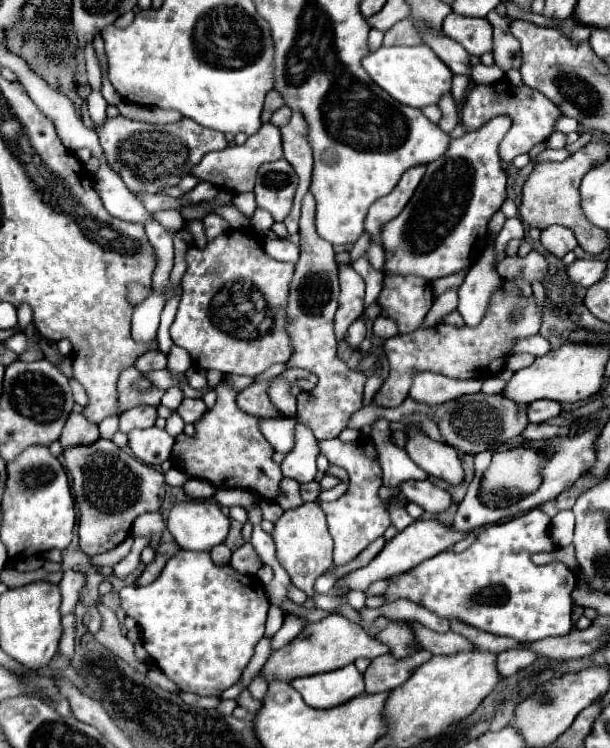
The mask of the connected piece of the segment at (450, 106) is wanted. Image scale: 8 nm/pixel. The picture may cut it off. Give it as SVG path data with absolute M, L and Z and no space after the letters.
M448 94L448 98L444 98L444 102L440 102L440 110L442 110L442 118L438 124L442 126L444 132L452 132L458 126L460 116L458 116L458 108L450 94Z

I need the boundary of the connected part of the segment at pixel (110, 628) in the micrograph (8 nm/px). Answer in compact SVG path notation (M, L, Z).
M98 604L98 610L100 610L100 614L102 614L104 624L102 624L102 630L96 634L96 640L98 640L102 646L106 646L110 652L114 652L116 656L120 656L124 662L128 662L134 670L138 670L138 672L142 672L142 674L148 674L148 670L150 670L148 664L144 664L144 662L140 662L140 660L136 658L132 642L120 632L116 614L114 614L110 608L102 606L102 604Z

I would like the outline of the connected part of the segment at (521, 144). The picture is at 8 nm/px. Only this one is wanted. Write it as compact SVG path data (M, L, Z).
M506 78L490 86L472 86L462 106L462 124L466 126L466 130L470 132L482 128L488 120L496 116L512 118L512 128L506 132L498 148L502 162L512 162L518 154L526 154L534 144L544 142L548 138L548 134L554 130L554 122L560 116L560 110L552 106L552 102L548 102L548 98L544 98L544 94L540 94L538 90L532 90L528 86L516 88Z

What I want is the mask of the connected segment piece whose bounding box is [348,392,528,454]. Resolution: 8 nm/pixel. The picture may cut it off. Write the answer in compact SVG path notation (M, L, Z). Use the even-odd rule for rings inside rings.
M466 394L460 396L456 400L444 402L440 406L424 406L424 404L416 404L410 396L396 408L378 408L378 406L368 406L368 408L360 408L356 414L352 414L352 424L348 424L348 428L356 428L362 430L364 426L372 426L376 420L386 418L392 424L420 424L426 418L432 420L438 428L440 434L444 436L446 444L450 444L452 448L464 452L464 454L478 454L482 450L492 450L494 446L500 446L516 436L520 436L528 424L528 418L524 414L526 406L514 404L508 398L502 398L500 394L494 396L484 396L484 394ZM442 420L442 426L440 426Z

